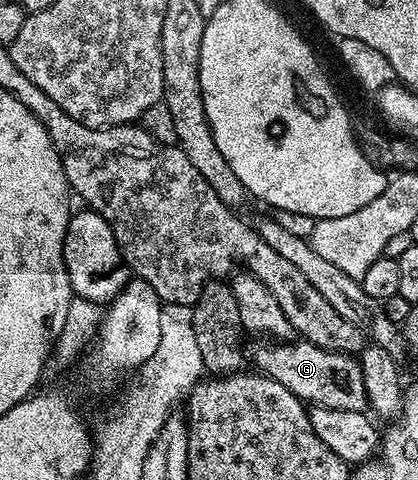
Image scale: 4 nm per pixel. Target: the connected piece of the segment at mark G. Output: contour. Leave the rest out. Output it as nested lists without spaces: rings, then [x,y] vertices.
[[[303,339],[260,343],[256,349],[256,365],[263,376],[282,383],[286,391],[309,406],[346,409],[365,404],[362,367],[355,356],[347,353],[334,353]]]

